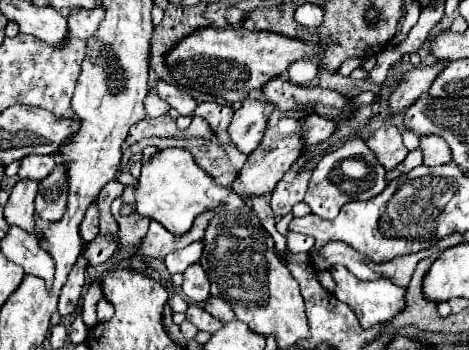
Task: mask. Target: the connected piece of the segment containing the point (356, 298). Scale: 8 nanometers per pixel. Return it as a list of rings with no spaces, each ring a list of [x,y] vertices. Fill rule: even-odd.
[[[336,265],[336,267],[332,269],[332,277],[334,277],[334,281],[336,281],[336,291],[334,291],[334,295],[336,295],[342,303],[350,305],[350,309],[354,309],[354,313],[356,313],[356,317],[360,319],[360,325],[362,325],[364,329],[376,325],[376,323],[394,319],[398,313],[402,313],[402,309],[404,309],[404,305],[406,305],[406,299],[404,299],[404,293],[406,293],[406,291],[404,291],[402,287],[396,287],[396,285],[394,285],[390,279],[386,279],[386,277],[376,279],[376,281],[360,281],[358,277],[354,277],[354,275],[352,275],[346,267],[342,267],[342,265]]]

